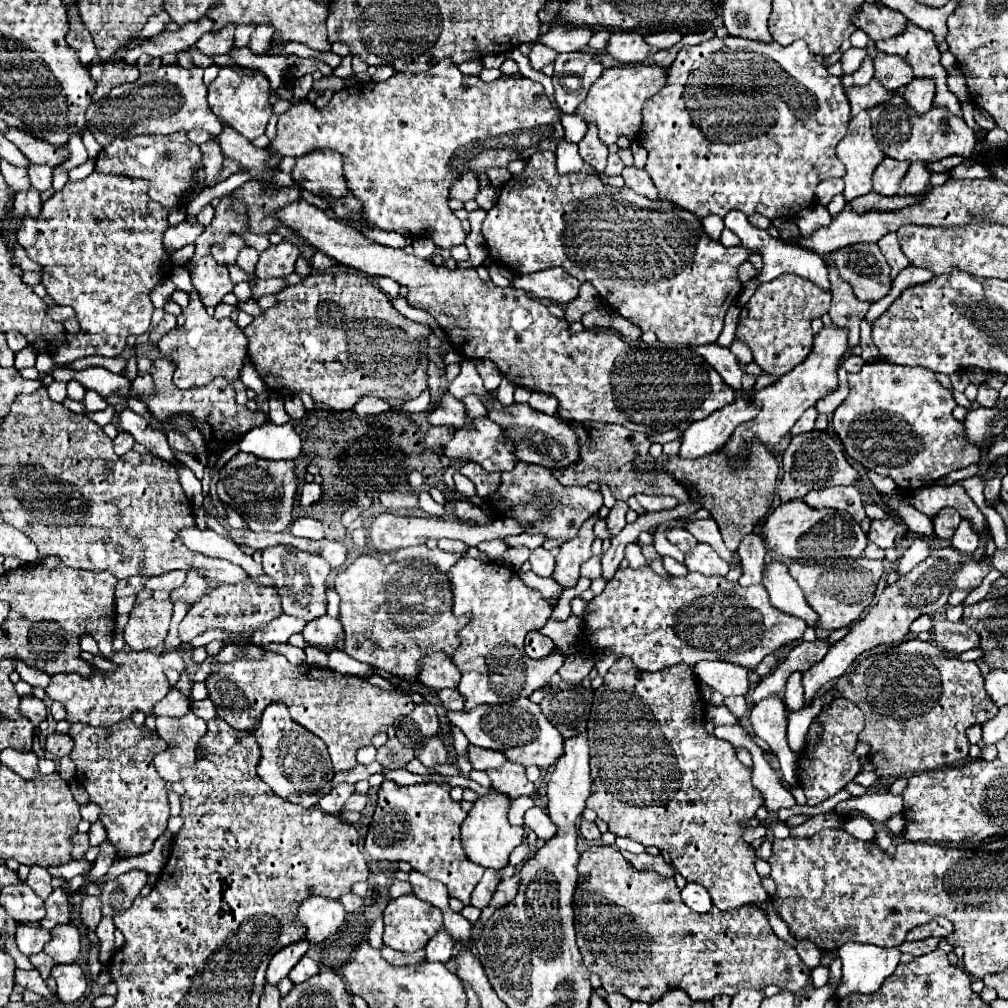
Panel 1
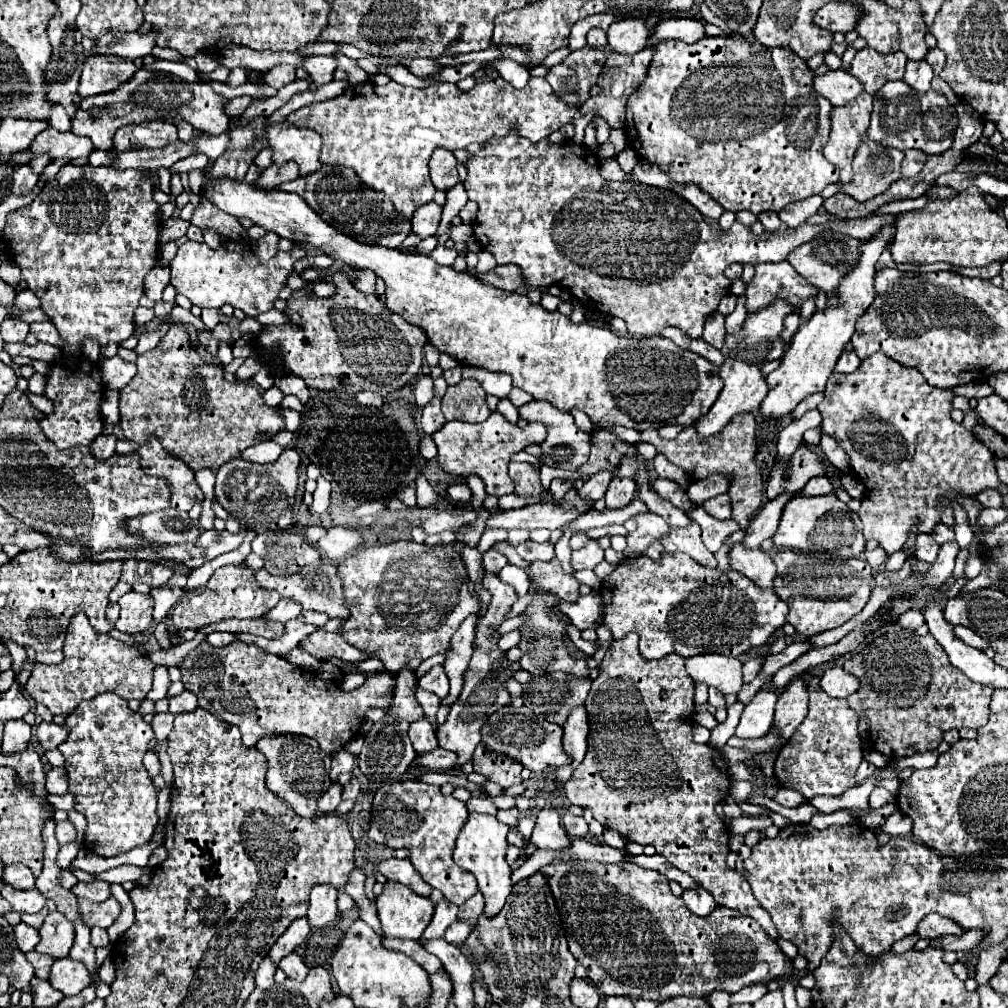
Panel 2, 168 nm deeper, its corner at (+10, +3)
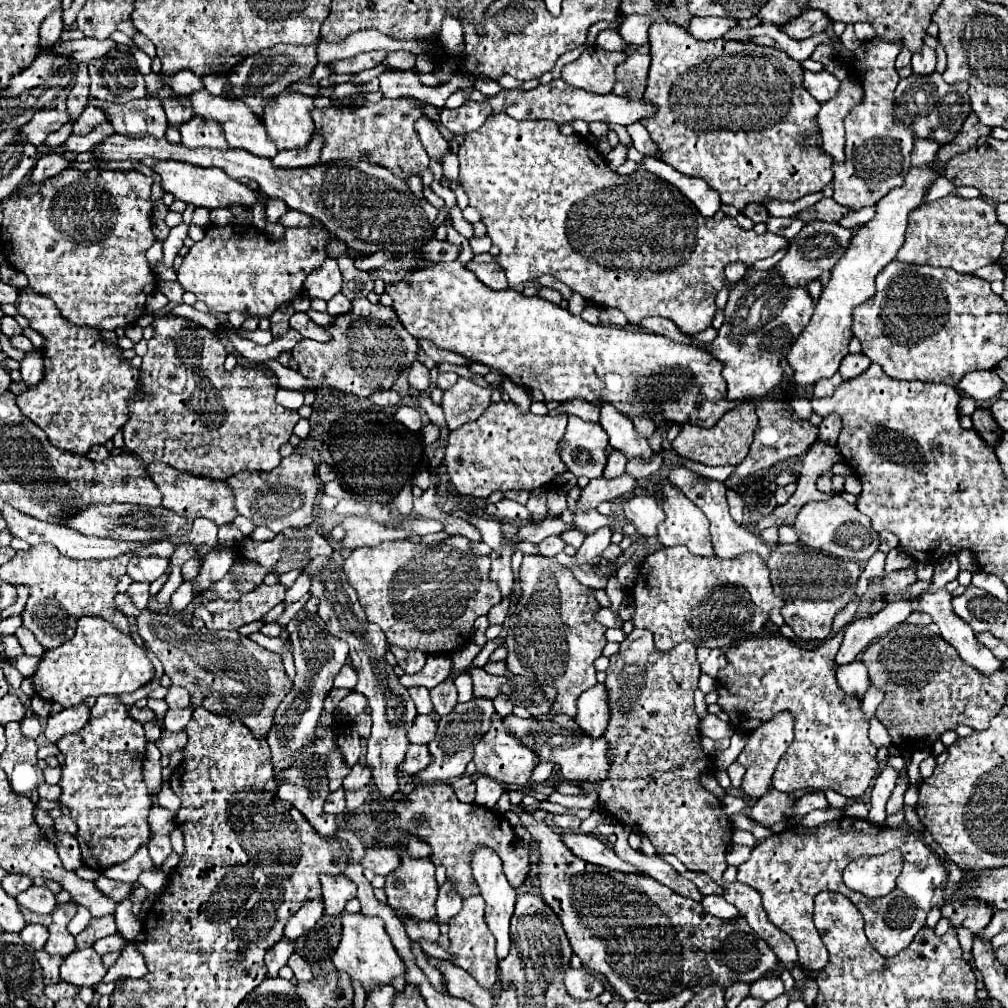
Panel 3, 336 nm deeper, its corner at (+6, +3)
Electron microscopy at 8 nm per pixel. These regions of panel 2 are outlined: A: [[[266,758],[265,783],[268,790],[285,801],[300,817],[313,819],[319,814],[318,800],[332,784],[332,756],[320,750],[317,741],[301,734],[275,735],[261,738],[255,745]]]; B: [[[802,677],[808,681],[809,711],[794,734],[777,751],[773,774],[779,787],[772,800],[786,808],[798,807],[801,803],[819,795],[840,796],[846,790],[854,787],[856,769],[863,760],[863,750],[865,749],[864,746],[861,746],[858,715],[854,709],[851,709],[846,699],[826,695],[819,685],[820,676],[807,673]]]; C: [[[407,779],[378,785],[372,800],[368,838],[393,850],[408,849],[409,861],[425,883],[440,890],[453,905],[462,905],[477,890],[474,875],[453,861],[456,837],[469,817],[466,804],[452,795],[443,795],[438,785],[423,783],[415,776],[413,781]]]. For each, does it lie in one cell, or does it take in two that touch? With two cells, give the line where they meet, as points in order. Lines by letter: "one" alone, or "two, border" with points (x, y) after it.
A: one
B: two, border (779, 787), (797, 790), (807, 799)
C: one

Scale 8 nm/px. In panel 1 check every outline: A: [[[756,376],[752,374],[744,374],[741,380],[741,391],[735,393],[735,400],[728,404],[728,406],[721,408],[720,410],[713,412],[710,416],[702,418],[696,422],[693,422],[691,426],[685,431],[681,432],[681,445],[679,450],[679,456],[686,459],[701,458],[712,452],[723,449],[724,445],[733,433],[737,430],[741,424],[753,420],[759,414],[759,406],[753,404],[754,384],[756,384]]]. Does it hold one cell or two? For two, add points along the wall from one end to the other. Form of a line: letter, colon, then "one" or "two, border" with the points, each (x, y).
A: one

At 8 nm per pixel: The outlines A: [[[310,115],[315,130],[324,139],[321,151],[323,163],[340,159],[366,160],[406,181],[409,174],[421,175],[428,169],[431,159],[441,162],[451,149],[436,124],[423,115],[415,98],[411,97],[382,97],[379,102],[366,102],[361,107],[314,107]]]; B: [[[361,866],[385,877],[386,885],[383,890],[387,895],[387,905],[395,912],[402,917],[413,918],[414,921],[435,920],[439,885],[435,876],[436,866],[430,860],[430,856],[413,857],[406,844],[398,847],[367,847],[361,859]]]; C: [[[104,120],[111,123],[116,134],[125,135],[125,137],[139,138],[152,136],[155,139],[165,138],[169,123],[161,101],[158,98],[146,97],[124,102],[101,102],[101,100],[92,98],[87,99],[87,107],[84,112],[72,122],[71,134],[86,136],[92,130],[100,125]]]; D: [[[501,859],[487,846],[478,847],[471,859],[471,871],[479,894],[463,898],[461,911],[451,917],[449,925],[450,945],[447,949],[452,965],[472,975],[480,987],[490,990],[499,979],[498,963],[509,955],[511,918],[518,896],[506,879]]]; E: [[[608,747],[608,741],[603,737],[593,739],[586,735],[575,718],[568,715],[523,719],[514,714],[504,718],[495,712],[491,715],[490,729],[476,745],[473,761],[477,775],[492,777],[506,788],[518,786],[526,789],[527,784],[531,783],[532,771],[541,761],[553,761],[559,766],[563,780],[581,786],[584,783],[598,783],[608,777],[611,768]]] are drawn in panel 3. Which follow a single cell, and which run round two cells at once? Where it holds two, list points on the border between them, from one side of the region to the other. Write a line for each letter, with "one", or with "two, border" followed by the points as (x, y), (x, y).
A: two, border (423, 115), (414, 124), (414, 128), (423, 149), (430, 159)
B: two, border (396, 847), (399, 864), (385, 877)
C: two, border (87, 106), (93, 105), (98, 107), (105, 113), (107, 119)
D: two, border (479, 893), (484, 902), (483, 916), (487, 929), (495, 940), (495, 956), (498, 960)
E: two, border (504, 718), (503, 723), (536, 753), (540, 761)

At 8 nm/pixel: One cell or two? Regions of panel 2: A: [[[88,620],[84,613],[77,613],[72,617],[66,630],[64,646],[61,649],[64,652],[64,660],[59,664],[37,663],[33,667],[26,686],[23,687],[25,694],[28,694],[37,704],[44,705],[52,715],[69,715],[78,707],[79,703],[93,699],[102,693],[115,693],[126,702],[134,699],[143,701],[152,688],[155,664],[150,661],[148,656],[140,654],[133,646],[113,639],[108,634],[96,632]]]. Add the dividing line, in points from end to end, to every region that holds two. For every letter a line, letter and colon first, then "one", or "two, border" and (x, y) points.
A: one

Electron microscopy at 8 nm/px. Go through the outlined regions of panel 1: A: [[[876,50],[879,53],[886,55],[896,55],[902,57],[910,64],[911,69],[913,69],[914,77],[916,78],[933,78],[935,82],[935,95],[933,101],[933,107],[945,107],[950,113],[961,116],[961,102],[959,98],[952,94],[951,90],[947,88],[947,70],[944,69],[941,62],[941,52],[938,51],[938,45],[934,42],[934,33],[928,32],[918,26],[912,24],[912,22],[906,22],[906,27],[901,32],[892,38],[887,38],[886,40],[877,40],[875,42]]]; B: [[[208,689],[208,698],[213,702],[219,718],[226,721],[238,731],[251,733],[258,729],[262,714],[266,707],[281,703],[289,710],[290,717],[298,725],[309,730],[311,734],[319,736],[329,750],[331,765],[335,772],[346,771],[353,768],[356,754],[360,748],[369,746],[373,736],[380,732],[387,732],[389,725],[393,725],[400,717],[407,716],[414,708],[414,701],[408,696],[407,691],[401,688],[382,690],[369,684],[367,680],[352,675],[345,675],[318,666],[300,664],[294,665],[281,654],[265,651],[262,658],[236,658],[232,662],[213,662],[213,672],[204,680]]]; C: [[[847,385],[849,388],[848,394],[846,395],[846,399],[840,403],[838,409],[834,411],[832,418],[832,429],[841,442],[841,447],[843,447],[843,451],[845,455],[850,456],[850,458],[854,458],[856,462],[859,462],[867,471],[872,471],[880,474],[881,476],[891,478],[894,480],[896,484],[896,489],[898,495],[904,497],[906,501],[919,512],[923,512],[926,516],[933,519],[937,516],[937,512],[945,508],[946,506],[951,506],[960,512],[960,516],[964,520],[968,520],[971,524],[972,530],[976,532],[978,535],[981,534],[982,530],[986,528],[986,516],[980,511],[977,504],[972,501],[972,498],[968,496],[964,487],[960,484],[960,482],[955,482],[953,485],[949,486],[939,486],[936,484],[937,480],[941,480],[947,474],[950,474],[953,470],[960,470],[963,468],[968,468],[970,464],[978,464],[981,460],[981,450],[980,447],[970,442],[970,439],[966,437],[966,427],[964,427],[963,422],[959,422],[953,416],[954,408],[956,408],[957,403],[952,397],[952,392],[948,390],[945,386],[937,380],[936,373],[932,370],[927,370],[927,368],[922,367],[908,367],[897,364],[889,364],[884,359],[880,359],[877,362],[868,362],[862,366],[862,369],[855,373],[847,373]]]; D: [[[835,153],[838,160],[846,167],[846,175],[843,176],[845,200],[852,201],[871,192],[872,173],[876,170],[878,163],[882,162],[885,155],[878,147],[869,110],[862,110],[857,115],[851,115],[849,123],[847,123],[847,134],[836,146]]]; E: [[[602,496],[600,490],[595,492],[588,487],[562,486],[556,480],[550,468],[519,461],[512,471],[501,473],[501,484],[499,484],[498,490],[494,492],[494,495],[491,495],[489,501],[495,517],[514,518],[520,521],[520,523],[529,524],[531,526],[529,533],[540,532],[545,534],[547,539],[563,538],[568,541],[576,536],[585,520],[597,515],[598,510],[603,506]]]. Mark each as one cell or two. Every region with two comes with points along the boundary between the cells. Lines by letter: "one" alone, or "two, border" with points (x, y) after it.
A: one
B: one
C: two, border (934, 483), (915, 489), (903, 496)
D: one
E: one

